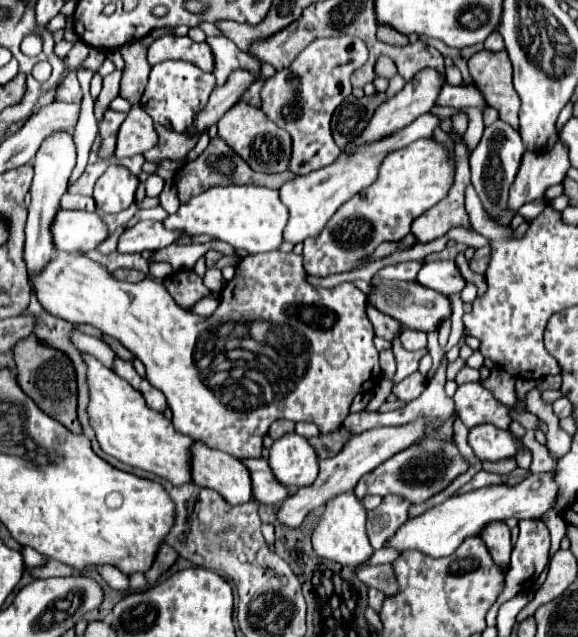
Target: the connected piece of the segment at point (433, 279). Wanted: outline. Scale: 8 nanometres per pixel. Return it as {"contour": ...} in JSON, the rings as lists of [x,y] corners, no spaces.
{"contour":[[[439,260],[439,262],[425,262],[417,274],[417,282],[437,290],[439,294],[453,296],[465,288],[465,278],[461,276],[457,264],[453,260]]]}

